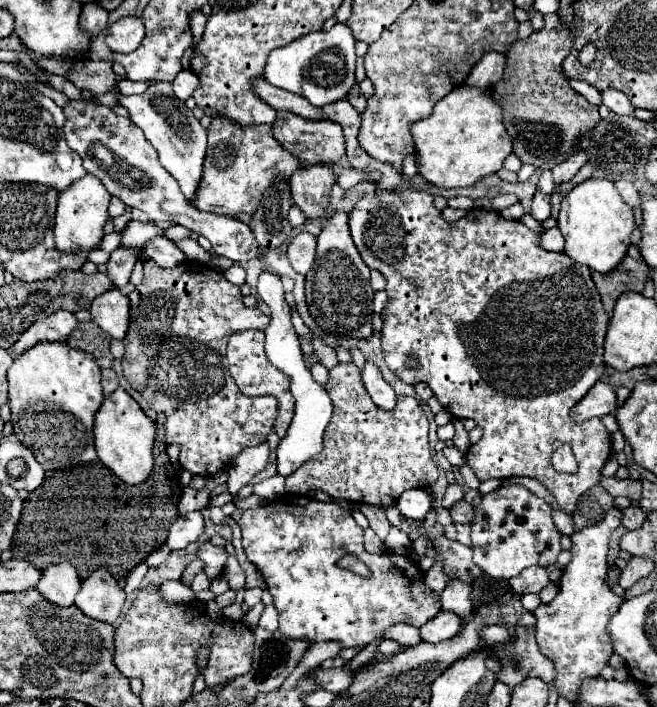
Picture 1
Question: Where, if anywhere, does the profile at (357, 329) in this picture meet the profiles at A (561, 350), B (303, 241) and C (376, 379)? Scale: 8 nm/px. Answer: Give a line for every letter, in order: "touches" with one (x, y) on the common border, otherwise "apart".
A: touches (354, 243)
B: touches (315, 256)
C: apart

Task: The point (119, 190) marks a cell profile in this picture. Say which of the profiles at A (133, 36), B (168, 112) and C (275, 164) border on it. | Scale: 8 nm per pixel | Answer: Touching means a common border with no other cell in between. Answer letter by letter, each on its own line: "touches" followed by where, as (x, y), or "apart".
A: apart
B: touches (158, 158)
C: touches (209, 211)

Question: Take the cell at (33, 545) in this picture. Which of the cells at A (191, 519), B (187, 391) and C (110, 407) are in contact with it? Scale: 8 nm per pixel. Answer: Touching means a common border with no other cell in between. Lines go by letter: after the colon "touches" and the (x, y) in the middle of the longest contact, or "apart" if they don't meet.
A: touches (168, 529)
B: touches (163, 428)
C: touches (150, 470)

